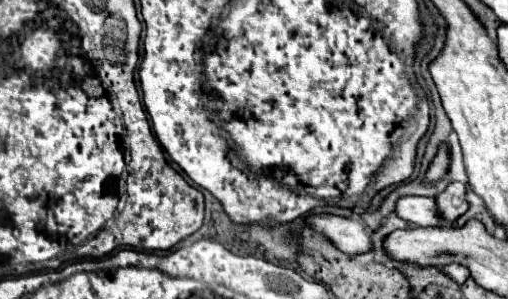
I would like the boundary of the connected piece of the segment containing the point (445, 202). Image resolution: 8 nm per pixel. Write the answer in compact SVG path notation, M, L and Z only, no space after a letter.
M459 181L449 183L441 193L437 193L435 203L437 203L439 217L443 221L449 221L449 223L453 223L469 207L465 201L465 187Z

